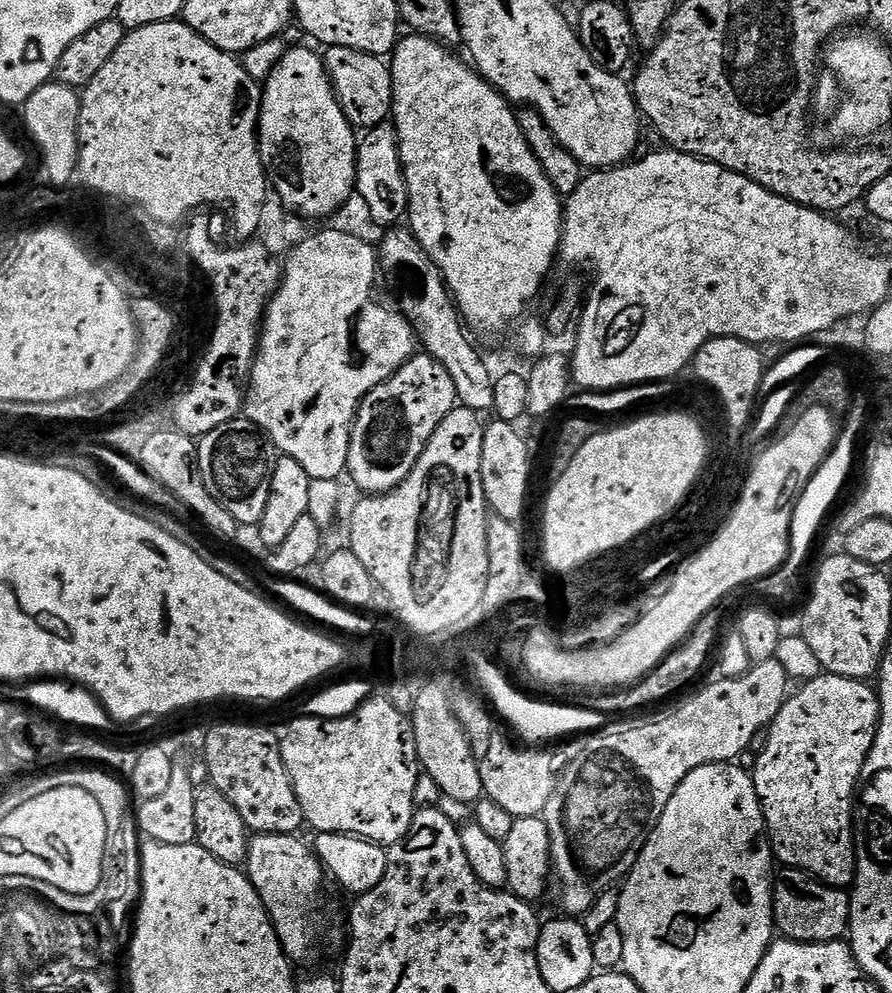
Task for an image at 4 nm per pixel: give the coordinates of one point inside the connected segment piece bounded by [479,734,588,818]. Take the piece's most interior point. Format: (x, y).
(522, 780)

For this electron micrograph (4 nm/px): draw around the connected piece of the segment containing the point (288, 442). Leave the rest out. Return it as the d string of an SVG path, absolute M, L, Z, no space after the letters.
M328 228L325 232L314 231L308 234L304 241L296 248L288 252L282 264L283 276L280 277L278 289L273 293L267 308L264 310L262 327L259 329L259 347L256 350L255 360L246 379L246 391L243 393L243 419L254 422L261 432L268 437L273 449L280 456L294 458L294 462L300 463L302 470L311 480L328 479L339 481L340 475L345 475L348 467L348 455L350 454L350 434L352 423L356 421L356 411L361 402L382 382L386 382L407 360L412 359L418 352L418 337L412 323L399 311L387 308L380 304L376 297L376 276L378 280L378 252L372 248L360 236L352 232L343 232L340 228Z

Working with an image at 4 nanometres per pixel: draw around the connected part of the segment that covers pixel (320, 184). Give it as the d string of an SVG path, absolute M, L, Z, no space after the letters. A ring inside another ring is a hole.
M289 47L284 56L274 66L272 73L262 84L262 95L260 98L260 118L258 121L258 139L260 141L260 151L266 157L266 171L270 177L270 188L276 193L289 213L300 218L309 216L312 220L320 220L323 216L332 216L348 199L353 199L356 191L356 146L358 143L357 133L354 131L352 123L346 118L342 106L336 101L336 91L332 88L332 80L328 76L328 69L324 66L324 57L318 51L311 52L308 48Z

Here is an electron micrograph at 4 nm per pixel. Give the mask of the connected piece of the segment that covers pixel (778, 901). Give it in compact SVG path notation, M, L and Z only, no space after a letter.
M781 867L772 885L772 918L774 928L785 940L807 944L844 940L848 935L851 895L843 888L831 888L815 876L797 868Z

